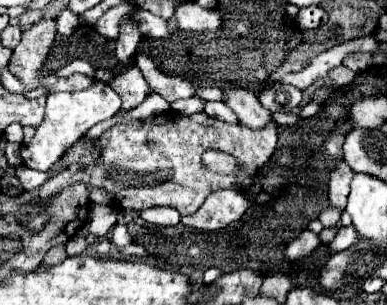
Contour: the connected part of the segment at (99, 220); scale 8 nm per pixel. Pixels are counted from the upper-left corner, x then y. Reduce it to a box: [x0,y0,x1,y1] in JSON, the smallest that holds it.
[86,205,116,237]

